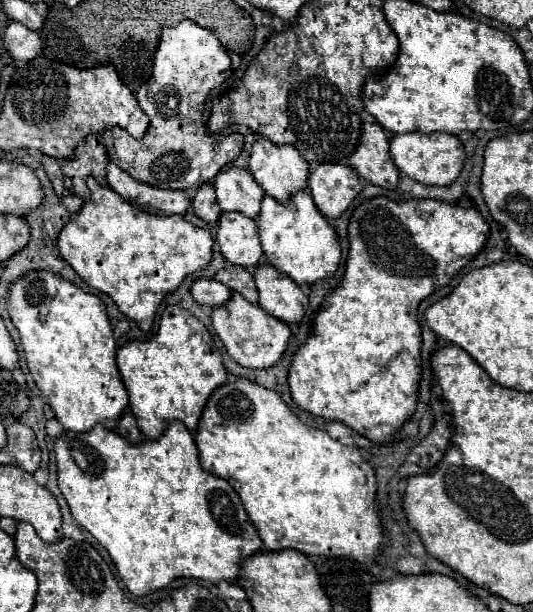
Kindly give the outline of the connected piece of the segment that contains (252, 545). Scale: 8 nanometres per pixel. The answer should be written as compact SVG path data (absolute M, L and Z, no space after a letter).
M173 420L157 440L143 440L139 444L129 444L125 438L121 438L113 430L107 430L101 424L93 426L89 432L67 432L65 430L65 432L61 432L61 436L57 436L53 440L53 444L55 444L55 460L57 460L57 484L59 484L59 490L63 492L65 500L69 504L71 516L75 518L75 522L79 526L87 528L99 540L99 544L109 552L109 556L111 556L111 560L113 560L113 564L115 564L115 568L119 572L121 582L125 584L125 588L131 594L145 596L147 592L169 586L175 578L201 578L201 580L207 580L207 582L213 582L213 584L217 584L219 580L235 582L237 576L239 576L241 558L261 550L261 538L259 538L257 530L253 528L253 524L251 524L251 520L249 520L237 492L231 488L229 482L225 482L219 476L213 476L213 474L205 472L199 466L199 452L197 452L197 446L195 446L193 432L189 432L183 422Z

